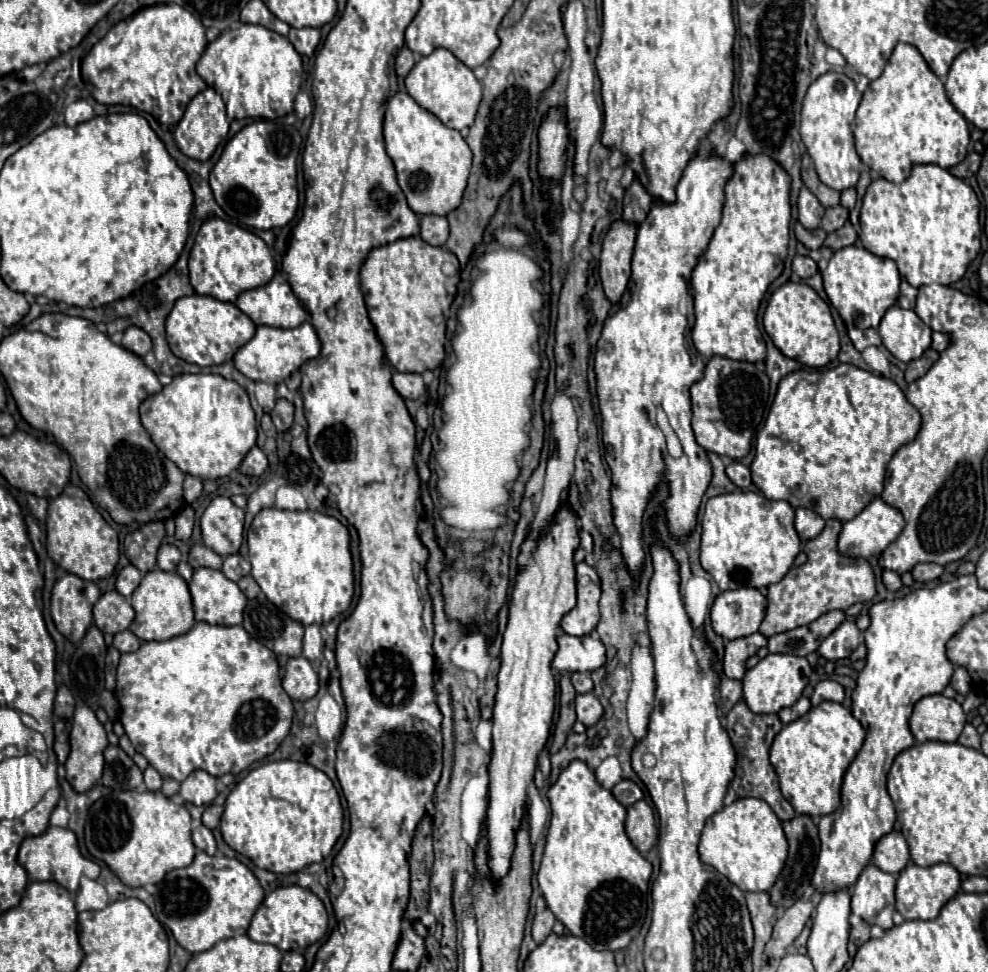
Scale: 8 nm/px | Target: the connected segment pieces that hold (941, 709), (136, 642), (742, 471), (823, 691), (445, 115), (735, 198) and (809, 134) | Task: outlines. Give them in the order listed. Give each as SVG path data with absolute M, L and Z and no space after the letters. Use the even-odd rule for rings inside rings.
M928 695L914 705L914 713L910 717L910 731L918 743L956 743L964 723L966 715L960 703L944 695Z
M122 631L122 633L116 633L116 635L114 635L114 647L116 647L120 653L138 651L140 643L142 643L142 641L140 641L132 631Z
M740 461L730 463L730 465L726 467L726 475L728 475L730 481L732 481L734 485L738 485L740 489L750 487L750 483L752 483L752 479L750 479L750 469L748 469L746 465L742 465Z
M820 681L814 687L814 693L810 697L810 703L812 703L812 707L816 707L822 701L842 703L844 701L844 689L842 689L842 685L836 683L836 681Z
M434 49L428 57L422 57L410 75L404 79L410 97L428 113L438 117L446 127L462 131L474 123L480 99L482 99L482 85L474 77L472 69L460 63L448 49Z
M750 155L732 163L734 173L724 185L726 201L720 227L692 273L696 309L692 341L708 359L722 355L756 363L766 357L756 313L768 285L784 271L790 237L790 177L768 155L756 157ZM742 161L748 161L748 167Z
M826 73L818 77L806 91L801 109L800 137L814 161L816 173L824 185L834 191L852 189L860 177L860 157L854 149L852 127L862 95L850 77L842 73Z

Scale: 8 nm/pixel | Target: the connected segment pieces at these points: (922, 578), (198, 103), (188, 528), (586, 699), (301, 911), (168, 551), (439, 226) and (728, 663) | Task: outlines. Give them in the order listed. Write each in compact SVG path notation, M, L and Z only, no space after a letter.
M918 563L914 569L912 569L912 577L914 581L918 583L930 583L934 579L938 579L942 575L942 567L936 565L936 563Z
M208 87L206 91L198 93L186 107L184 117L180 119L180 123L174 129L174 139L178 149L196 161L208 161L210 155L216 151L218 143L228 135L228 117L226 117L226 105L222 101L222 97Z
M186 505L178 515L176 515L176 539L178 541L188 541L192 535L192 523L194 523L194 511L190 505Z
M582 693L576 695L576 713L578 713L578 721L582 721L586 727L592 727L598 723L604 709L594 693Z
M300 885L280 887L272 891L258 911L252 917L252 923L248 927L248 937L256 943L268 943L278 947L280 951L290 951L296 947L298 953L304 953L306 947L320 941L326 935L328 929L328 913L324 909L324 903L308 889Z
M162 545L158 551L158 567L162 571L176 571L176 565L180 561L180 551L174 545Z
M424 215L420 219L420 237L436 247L444 247L444 243L448 241L450 229L448 229L448 221L446 217L438 217L438 215Z
M760 633L728 641L724 651L724 661L722 661L726 677L742 679L746 673L746 659L756 655L758 649L762 647L766 647L766 637L762 637Z

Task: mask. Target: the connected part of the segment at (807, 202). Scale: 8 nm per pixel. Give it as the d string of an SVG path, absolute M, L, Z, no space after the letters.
M802 187L798 197L798 221L806 229L816 229L820 227L822 215L824 215L824 207L820 205L820 201L806 187Z

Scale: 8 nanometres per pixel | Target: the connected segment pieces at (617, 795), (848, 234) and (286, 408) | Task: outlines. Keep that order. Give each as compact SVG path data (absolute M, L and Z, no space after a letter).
M622 779L620 783L616 783L616 785L612 787L612 795L614 795L614 799L616 799L618 803L622 803L624 807L630 807L630 805L634 805L636 801L642 799L640 787L638 787L636 783L628 781L628 779Z
M848 221L842 229L838 229L838 231L830 233L824 245L826 245L828 249L836 251L836 249L842 249L842 247L854 245L854 243L856 243L856 239L858 239L858 231L856 231L856 229L854 229L854 225Z
M278 399L274 411L270 413L276 431L288 431L292 421L294 421L294 405L286 399Z

